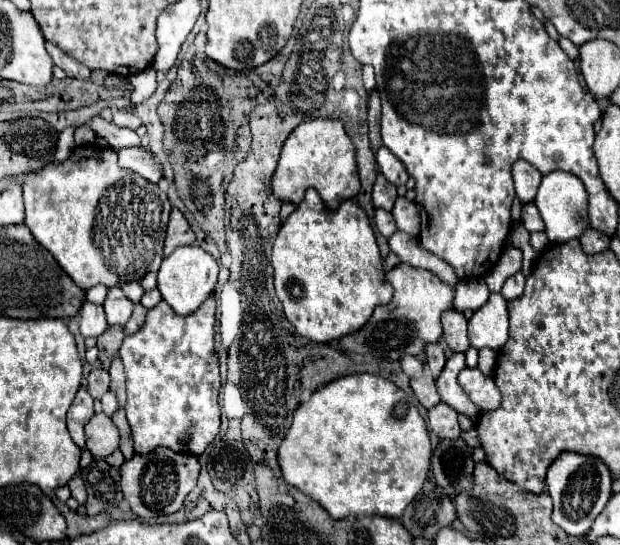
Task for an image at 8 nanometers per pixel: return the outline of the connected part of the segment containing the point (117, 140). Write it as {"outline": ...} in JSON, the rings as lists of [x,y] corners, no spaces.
{"outline":[[[94,116],[88,126],[94,130],[96,136],[104,136],[106,142],[108,142],[114,150],[118,150],[118,148],[128,148],[128,146],[142,146],[140,136],[138,136],[134,130],[130,130],[130,128],[120,128],[120,126],[116,126],[114,122],[102,120],[100,116]]]}

